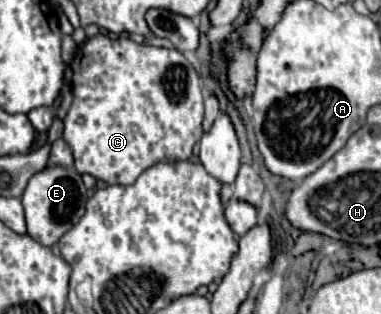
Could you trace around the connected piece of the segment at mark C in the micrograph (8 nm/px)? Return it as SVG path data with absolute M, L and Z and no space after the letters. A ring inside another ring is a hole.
M98 34L78 48L70 68L74 72L74 100L64 118L64 140L72 148L74 168L80 174L90 174L108 184L134 184L134 180L158 160L188 160L192 156L192 148L204 132L204 98L200 76L180 50L142 46L126 36L110 40ZM78 118L84 118L84 124L78 124Z

